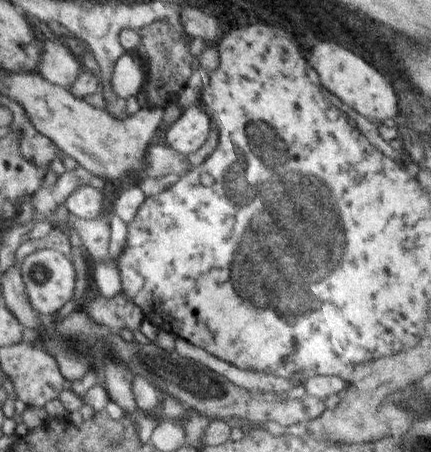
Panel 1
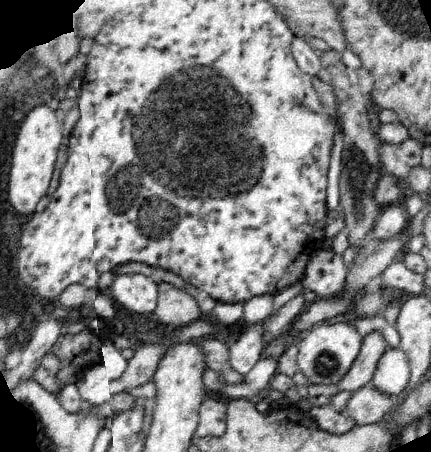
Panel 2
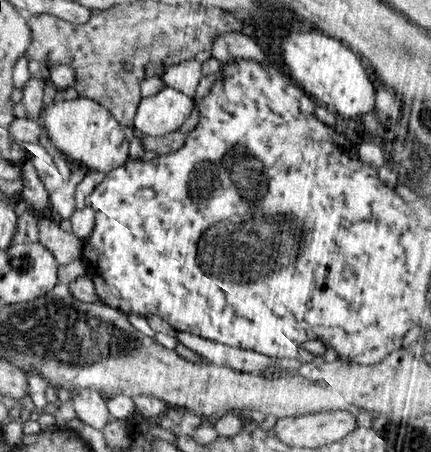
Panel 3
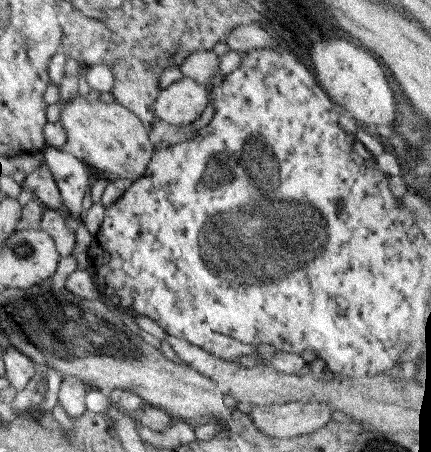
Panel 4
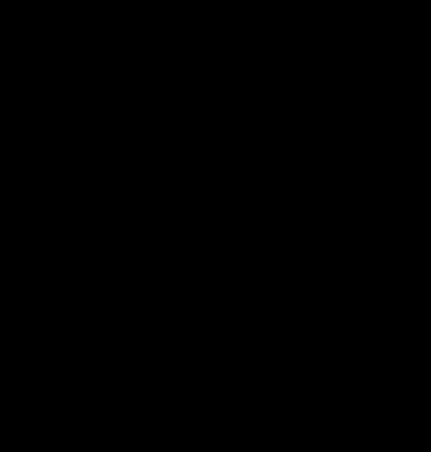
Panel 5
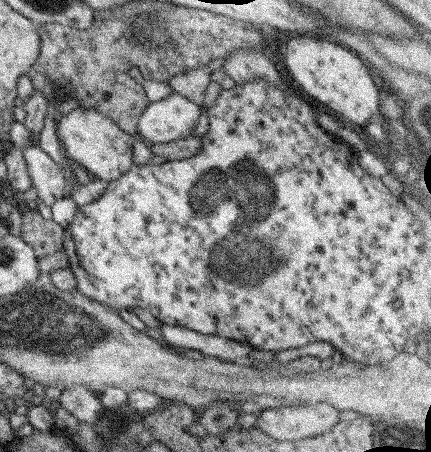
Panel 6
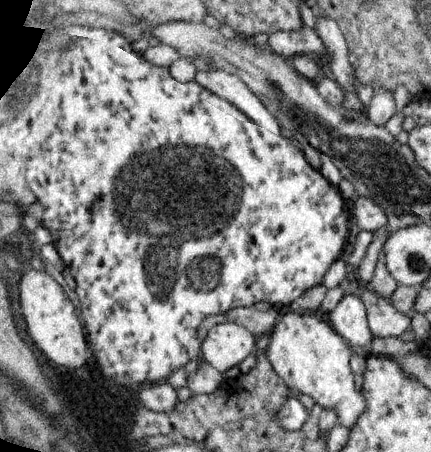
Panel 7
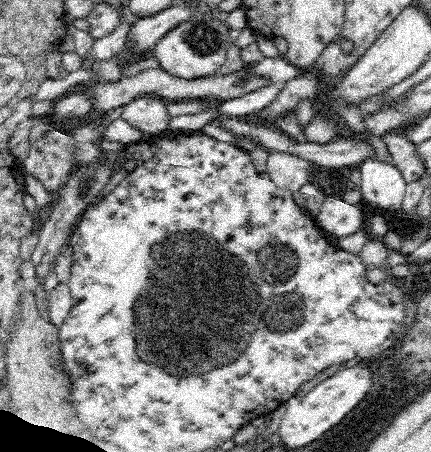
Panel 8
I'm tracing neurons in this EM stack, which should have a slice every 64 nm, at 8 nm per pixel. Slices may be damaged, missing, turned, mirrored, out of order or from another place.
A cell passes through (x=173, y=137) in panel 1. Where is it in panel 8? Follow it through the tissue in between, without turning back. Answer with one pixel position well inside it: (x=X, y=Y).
(x=338, y=216)

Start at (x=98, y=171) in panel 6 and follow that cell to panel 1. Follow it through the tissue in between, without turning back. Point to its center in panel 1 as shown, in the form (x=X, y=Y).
(x=113, y=149)

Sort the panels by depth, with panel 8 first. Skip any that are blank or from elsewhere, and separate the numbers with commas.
8, 2, 1, 7, 4, 3, 6

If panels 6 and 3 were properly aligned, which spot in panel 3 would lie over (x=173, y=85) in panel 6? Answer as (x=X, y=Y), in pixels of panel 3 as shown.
(x=164, y=78)

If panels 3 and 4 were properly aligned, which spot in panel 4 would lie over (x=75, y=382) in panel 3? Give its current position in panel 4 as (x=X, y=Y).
(x=56, y=371)

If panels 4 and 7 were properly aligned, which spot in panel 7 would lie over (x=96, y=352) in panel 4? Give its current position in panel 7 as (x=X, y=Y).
(x=351, y=141)

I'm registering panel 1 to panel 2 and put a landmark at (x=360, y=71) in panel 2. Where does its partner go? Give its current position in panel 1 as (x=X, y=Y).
(x=291, y=431)

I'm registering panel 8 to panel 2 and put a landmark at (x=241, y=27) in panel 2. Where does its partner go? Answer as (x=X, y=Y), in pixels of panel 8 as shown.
(x=95, y=363)

